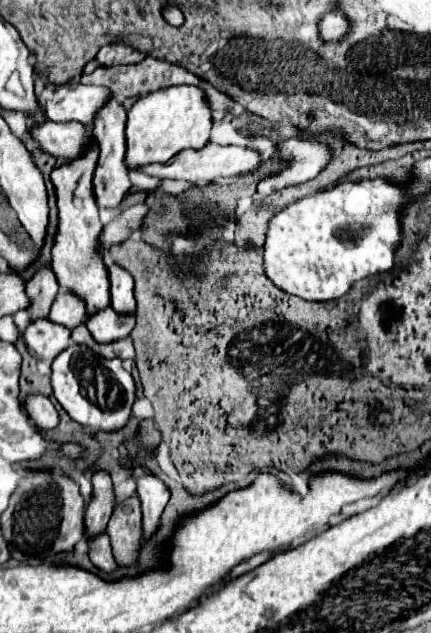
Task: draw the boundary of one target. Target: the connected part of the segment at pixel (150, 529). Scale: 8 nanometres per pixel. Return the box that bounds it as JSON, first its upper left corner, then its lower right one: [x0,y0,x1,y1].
[135,472,171,538]

